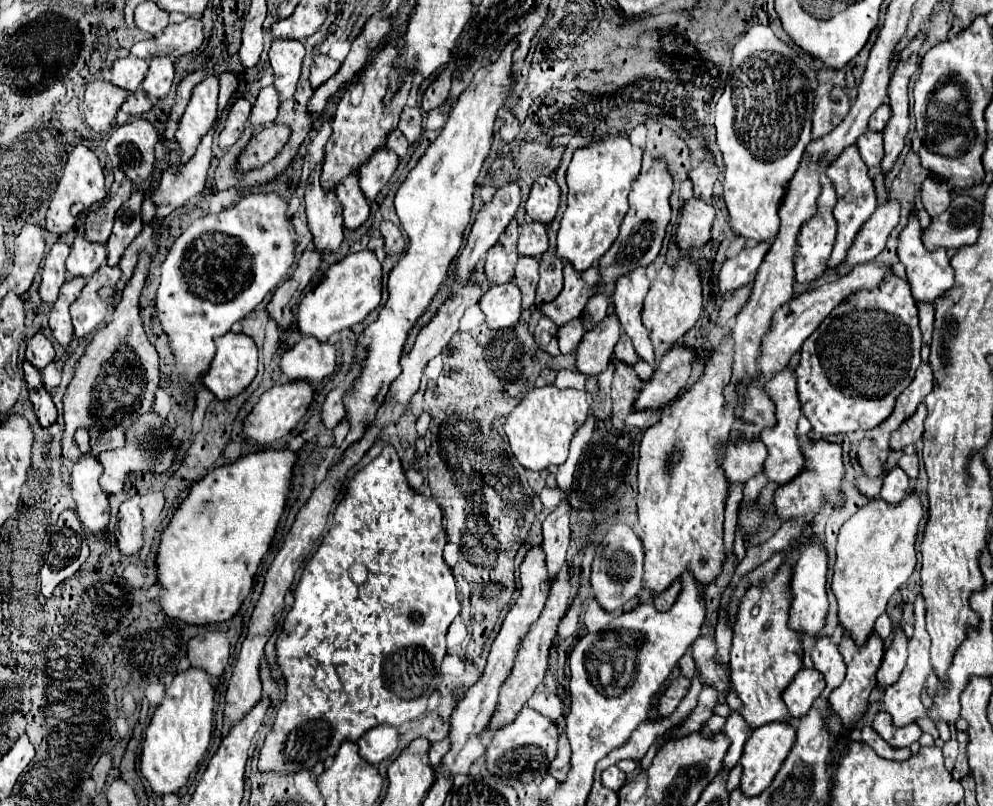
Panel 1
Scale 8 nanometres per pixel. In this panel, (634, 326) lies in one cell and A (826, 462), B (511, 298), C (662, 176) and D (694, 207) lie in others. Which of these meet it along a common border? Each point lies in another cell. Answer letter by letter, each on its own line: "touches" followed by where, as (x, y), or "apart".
A: apart
B: apart
C: touches (625, 275)
D: apart

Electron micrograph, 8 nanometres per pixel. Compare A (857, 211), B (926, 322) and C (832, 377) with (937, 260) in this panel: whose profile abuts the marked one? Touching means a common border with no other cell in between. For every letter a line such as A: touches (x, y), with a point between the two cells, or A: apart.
A: apart
B: touches (926, 302)
C: touches (910, 292)

